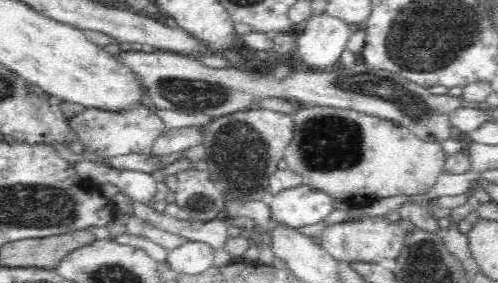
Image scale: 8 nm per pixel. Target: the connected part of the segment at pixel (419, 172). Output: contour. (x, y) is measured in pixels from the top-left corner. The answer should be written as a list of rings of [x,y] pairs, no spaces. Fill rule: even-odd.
[[[324,105],[303,107],[303,109],[297,109],[294,113],[292,116],[292,123],[292,139],[289,145],[287,145],[287,149],[285,149],[283,153],[284,157],[282,158],[287,165],[289,165],[288,170],[297,173],[302,178],[304,185],[325,193],[328,197],[331,197],[331,199],[341,199],[341,201],[348,202],[357,207],[366,207],[372,202],[388,197],[400,195],[424,195],[425,193],[429,193],[429,191],[431,191],[431,189],[433,189],[436,185],[439,175],[442,175],[444,172],[445,163],[447,161],[447,157],[449,156],[443,150],[441,144],[423,141],[414,133],[411,133],[408,129],[397,127],[392,121],[367,115],[353,109],[339,109],[335,107],[325,107]]]

